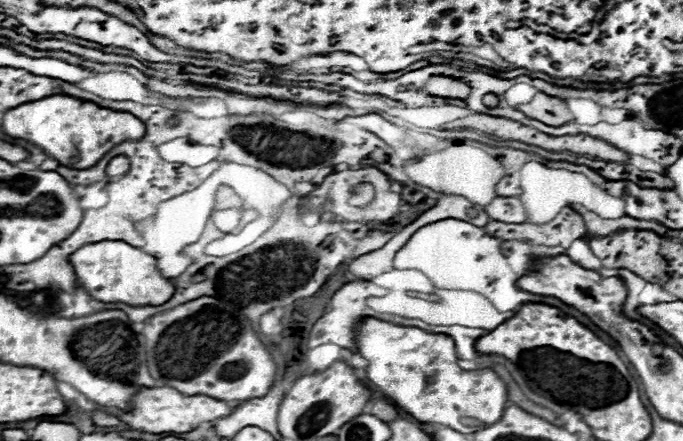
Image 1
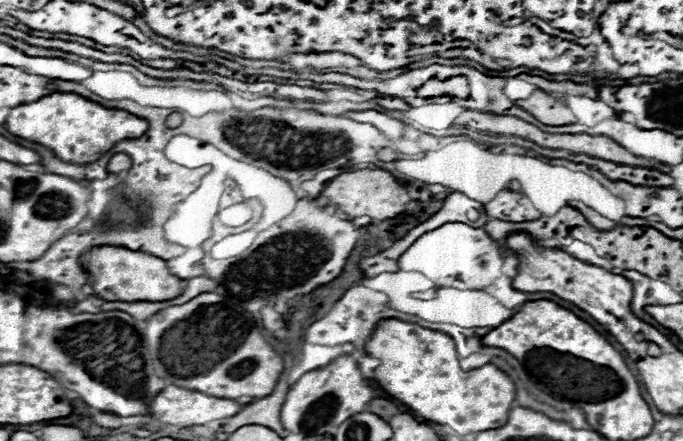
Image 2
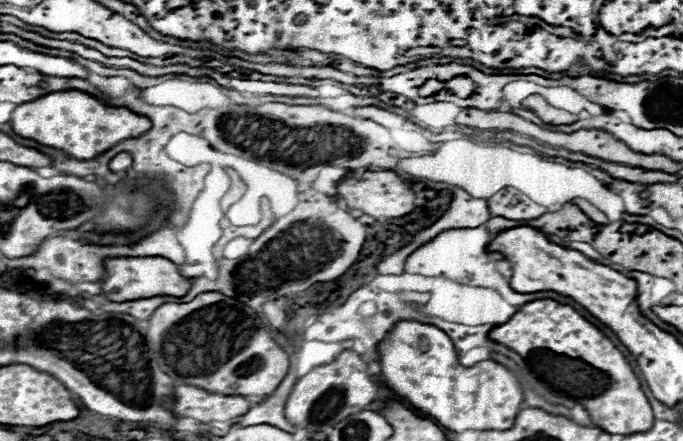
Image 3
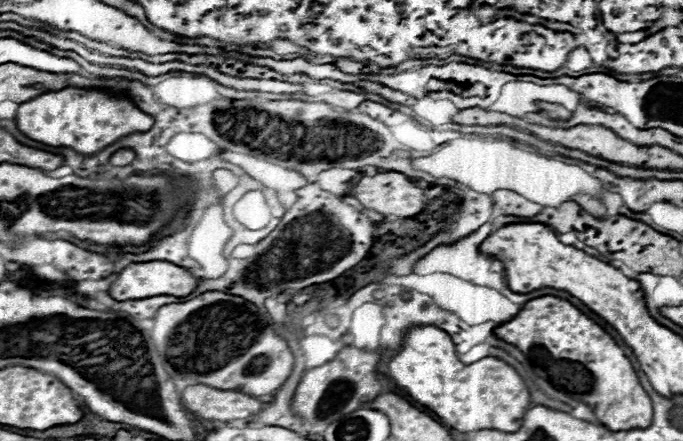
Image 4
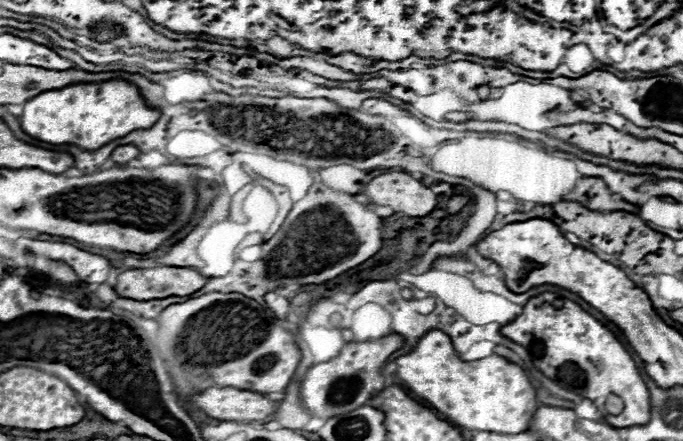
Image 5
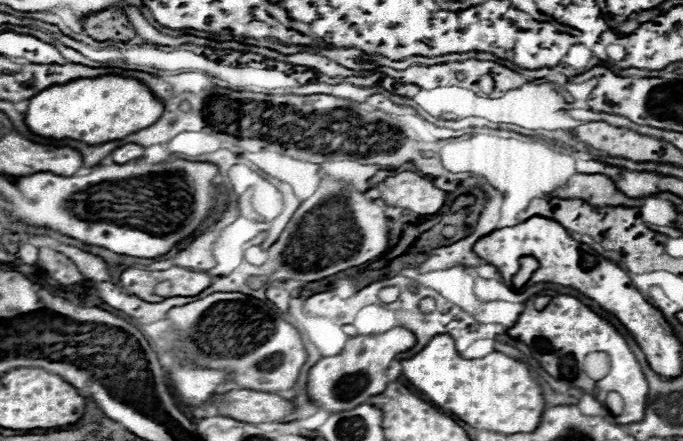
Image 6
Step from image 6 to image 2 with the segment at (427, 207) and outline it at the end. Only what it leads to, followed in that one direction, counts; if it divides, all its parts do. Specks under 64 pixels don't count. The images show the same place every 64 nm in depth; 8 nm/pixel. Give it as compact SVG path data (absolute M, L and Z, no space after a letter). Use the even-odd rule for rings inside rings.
M356 170L356 172L342 172L330 182L326 182L324 190L318 196L318 204L322 206L336 206L340 208L346 216L358 218L358 216L370 216L372 220L386 220L386 218L396 218L398 214L404 212L404 206L410 202L408 192L404 186L398 184L398 180L386 172L386 170Z

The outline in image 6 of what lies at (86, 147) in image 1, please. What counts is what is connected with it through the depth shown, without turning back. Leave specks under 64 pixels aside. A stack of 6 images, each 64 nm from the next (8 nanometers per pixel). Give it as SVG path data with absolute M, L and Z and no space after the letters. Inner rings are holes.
M98 76L80 78L62 86L50 86L28 100L24 124L36 136L50 140L78 140L90 146L120 140L132 132L152 126L162 116L164 104L134 78Z

